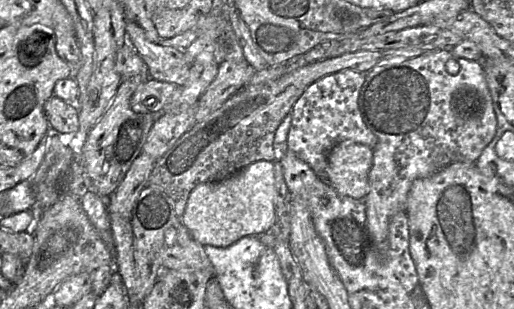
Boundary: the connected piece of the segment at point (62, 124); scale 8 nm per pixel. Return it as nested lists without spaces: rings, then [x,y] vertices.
[[[52,95],[44,105],[51,126],[59,134],[75,134],[79,131],[79,110],[72,104]]]

